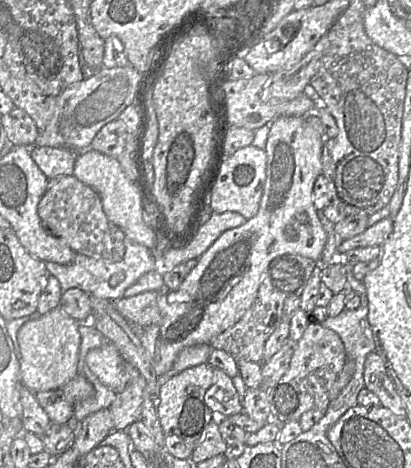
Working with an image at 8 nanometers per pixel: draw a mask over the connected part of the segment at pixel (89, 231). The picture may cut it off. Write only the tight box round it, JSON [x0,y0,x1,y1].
[37,175,126,262]

